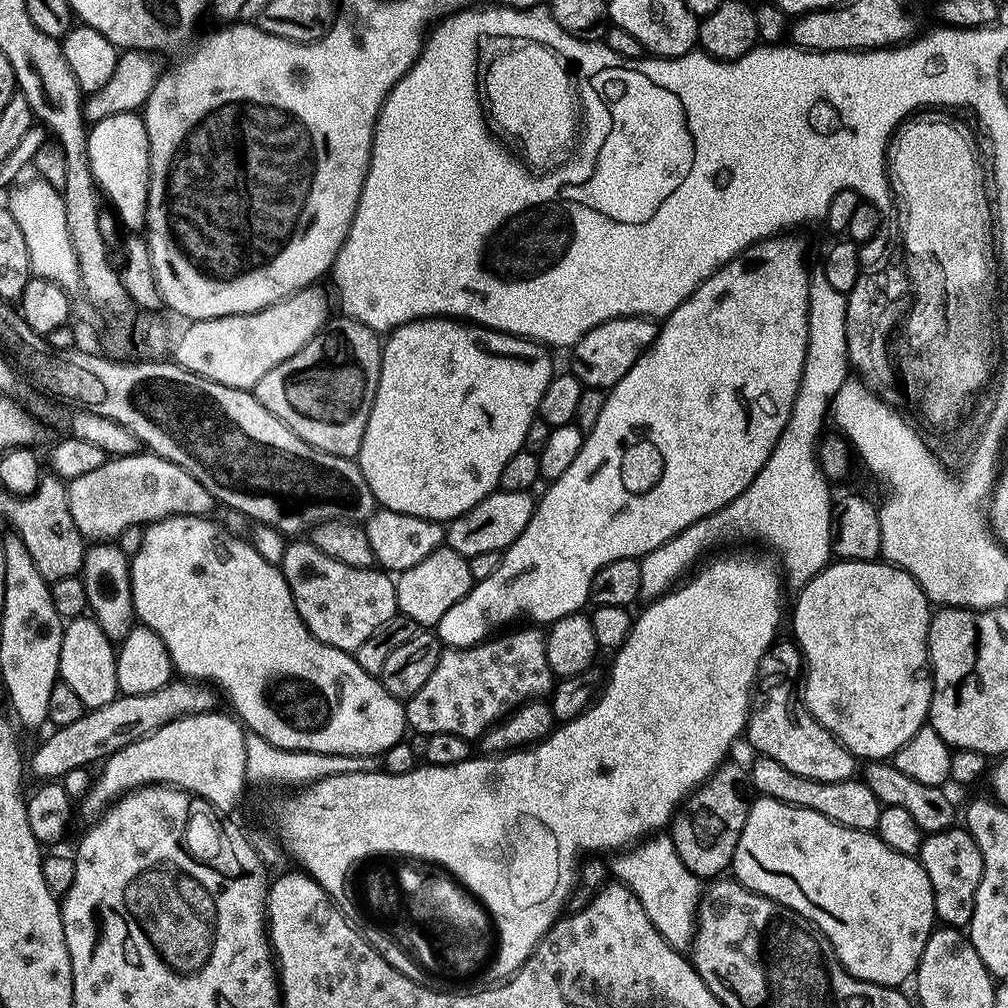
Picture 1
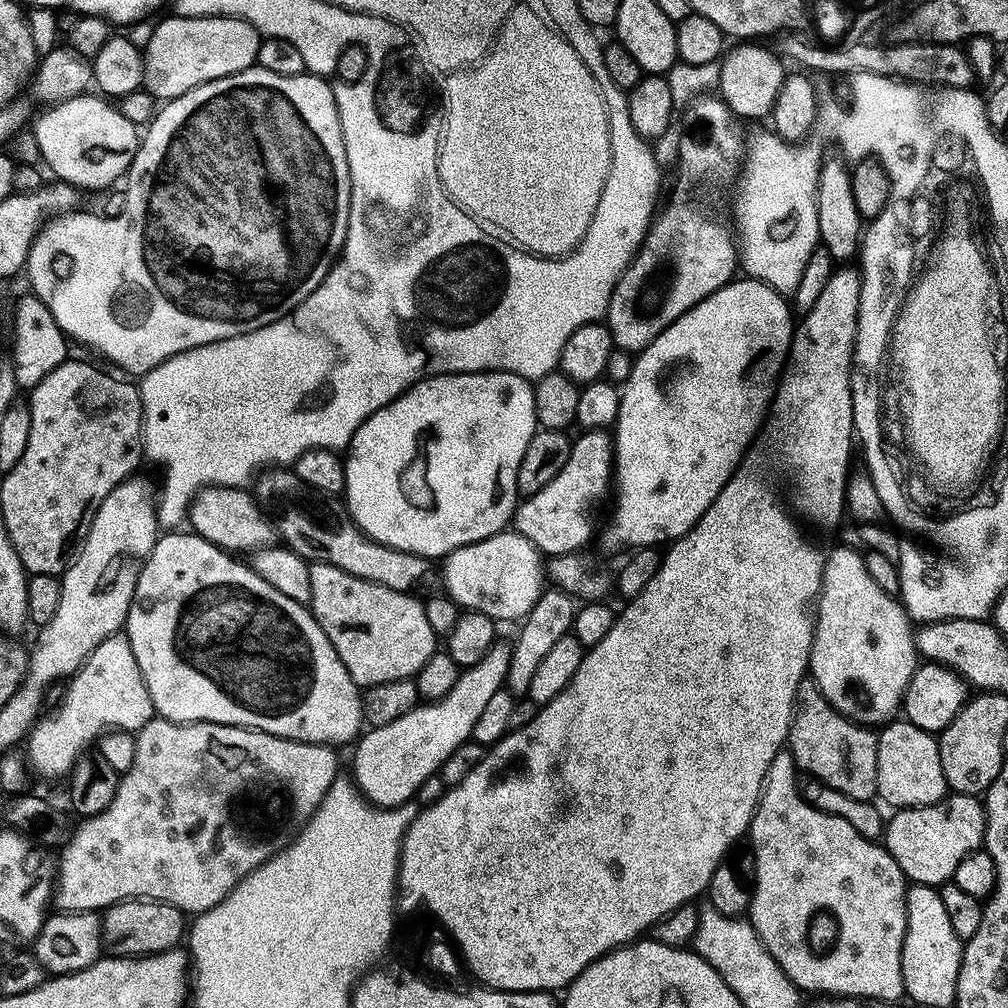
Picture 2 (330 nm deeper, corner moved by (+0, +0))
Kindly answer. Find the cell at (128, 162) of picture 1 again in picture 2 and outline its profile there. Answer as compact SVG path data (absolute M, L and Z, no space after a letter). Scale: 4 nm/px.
M83 94L45 107L44 113L34 120L41 161L45 165L48 163L57 181L73 184L81 190L108 188L119 176L121 179L131 168L142 139L137 125L124 118L115 103L90 95Z

